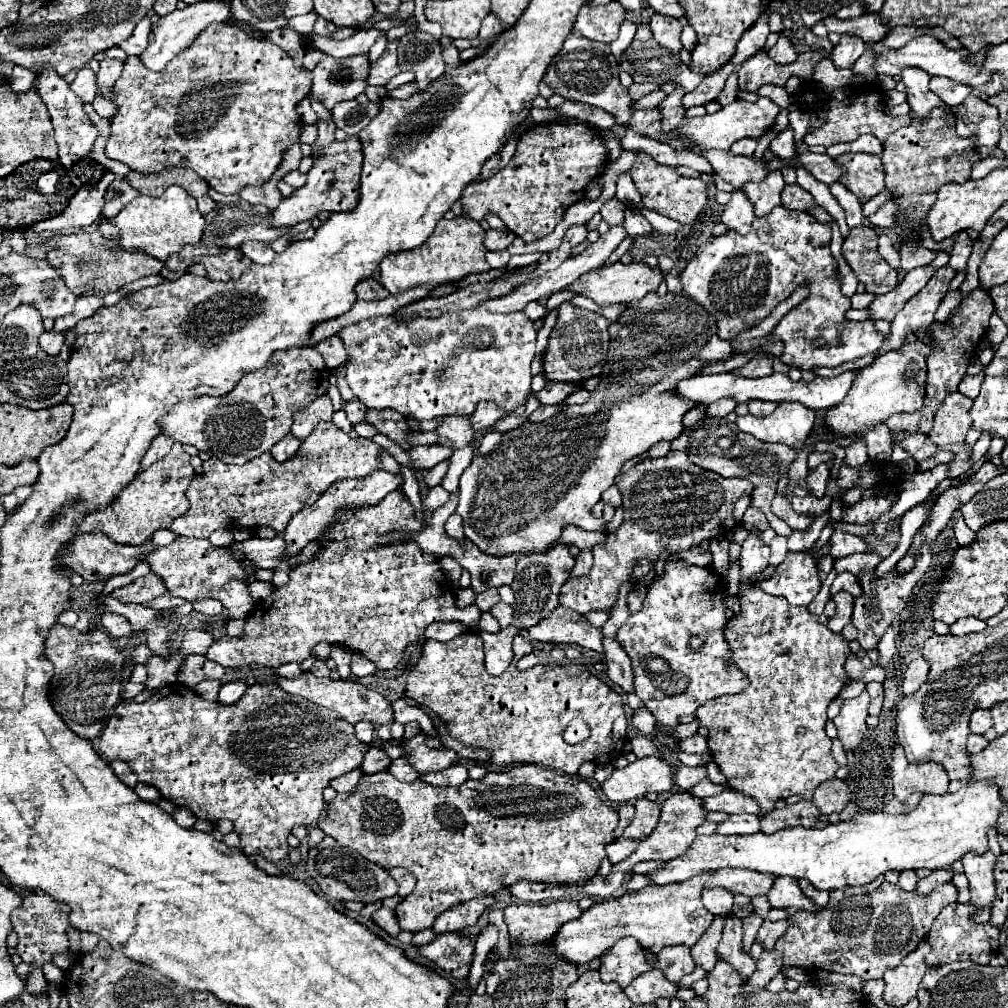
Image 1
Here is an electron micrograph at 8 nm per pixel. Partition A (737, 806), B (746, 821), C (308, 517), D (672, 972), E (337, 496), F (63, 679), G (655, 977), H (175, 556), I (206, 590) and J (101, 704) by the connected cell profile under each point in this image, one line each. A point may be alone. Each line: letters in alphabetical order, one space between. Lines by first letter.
A
B
C E
D
F J
G
H I

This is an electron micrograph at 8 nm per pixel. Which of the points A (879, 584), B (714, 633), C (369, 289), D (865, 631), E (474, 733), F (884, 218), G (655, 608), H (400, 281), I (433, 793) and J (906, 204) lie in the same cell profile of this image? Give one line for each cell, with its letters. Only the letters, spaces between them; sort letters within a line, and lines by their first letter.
A D
B G
C
E
F
H
I
J

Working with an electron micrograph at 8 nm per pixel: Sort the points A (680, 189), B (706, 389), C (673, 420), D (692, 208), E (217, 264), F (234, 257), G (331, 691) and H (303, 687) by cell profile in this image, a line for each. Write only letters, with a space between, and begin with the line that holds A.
A D
B
C
E F
G H

